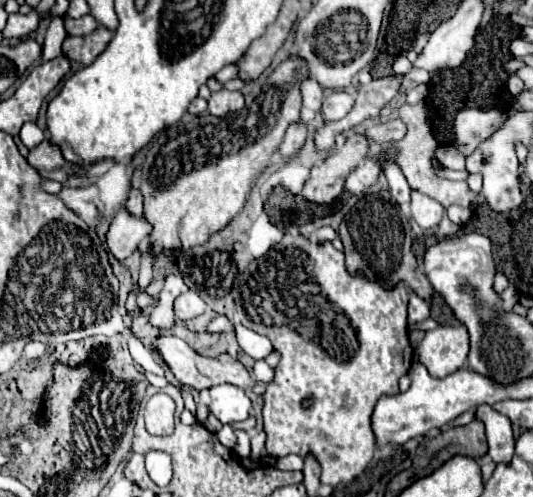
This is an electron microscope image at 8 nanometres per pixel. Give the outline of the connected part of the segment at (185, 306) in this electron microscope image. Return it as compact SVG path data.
M186 291L182 293L176 303L174 303L174 313L178 319L182 321L188 321L188 319L194 319L198 315L202 315L206 311L206 303L202 301L202 297L194 291Z

